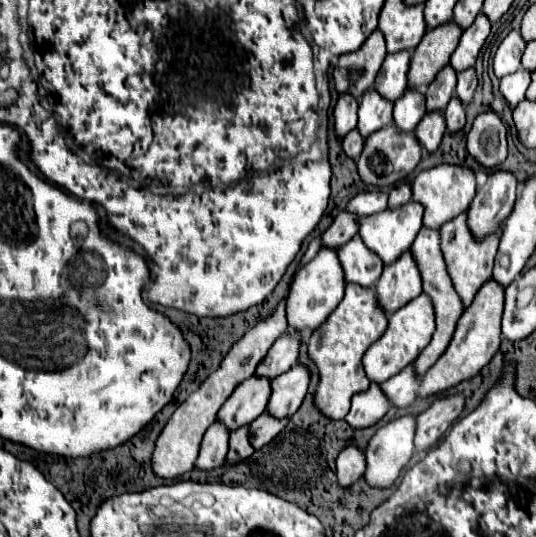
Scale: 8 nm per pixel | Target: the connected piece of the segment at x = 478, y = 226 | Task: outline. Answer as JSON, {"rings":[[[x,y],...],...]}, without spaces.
{"rings":[[[495,172],[487,178],[487,184],[467,210],[467,228],[477,240],[497,232],[501,222],[507,220],[515,204],[515,192],[517,180],[513,174]]]}

